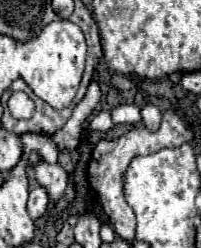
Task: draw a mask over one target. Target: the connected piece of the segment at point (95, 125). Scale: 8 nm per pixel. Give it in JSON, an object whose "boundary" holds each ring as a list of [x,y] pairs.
{"boundary":[[[100,111],[92,121],[90,121],[90,129],[92,131],[108,131],[114,127],[114,121],[110,117],[110,111]]]}

